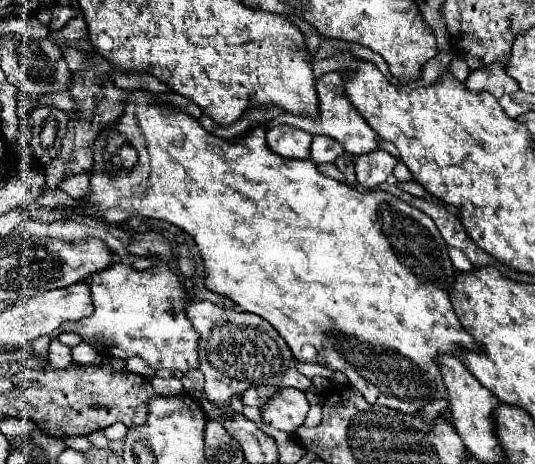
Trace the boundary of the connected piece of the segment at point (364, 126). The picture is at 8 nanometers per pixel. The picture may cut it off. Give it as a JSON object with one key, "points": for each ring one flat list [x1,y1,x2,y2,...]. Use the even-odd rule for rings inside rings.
{"points":[[326,73,316,79,316,89,318,89,318,99,320,99,320,115,316,119,308,117,296,117,296,115,282,115,274,117,270,123,266,123,266,129,272,129,276,125,292,125,298,129,304,129,310,135,326,135,330,139,336,139,344,145,346,153,350,155,364,155,368,151,378,149,378,135,370,129,370,125,364,121,364,117,356,111,356,107,350,103,350,99,344,93,344,83,348,79,348,73]]}

